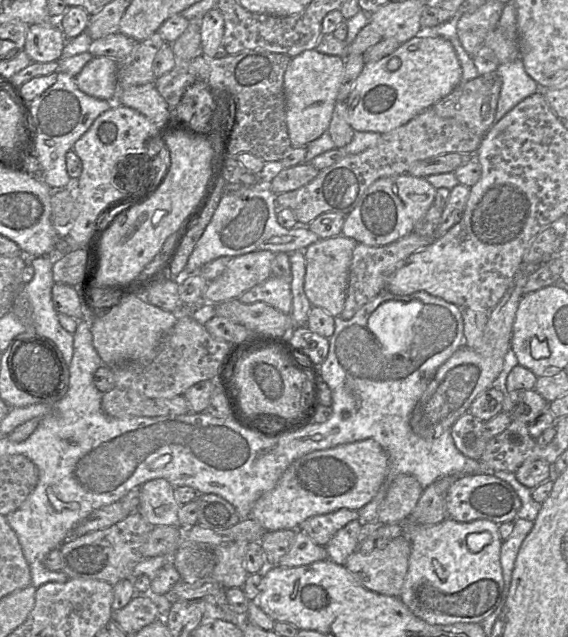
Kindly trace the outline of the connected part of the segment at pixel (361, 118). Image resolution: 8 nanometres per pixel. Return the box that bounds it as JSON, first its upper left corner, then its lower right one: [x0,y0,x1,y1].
[346,37,462,134]

